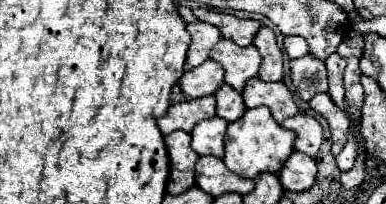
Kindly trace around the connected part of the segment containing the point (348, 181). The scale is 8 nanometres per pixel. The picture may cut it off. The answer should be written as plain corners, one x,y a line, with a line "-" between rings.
360,152
356,162
354,162
354,166
350,170
342,172
340,182
342,182
344,188
354,188
364,180
364,160
366,160
366,152

